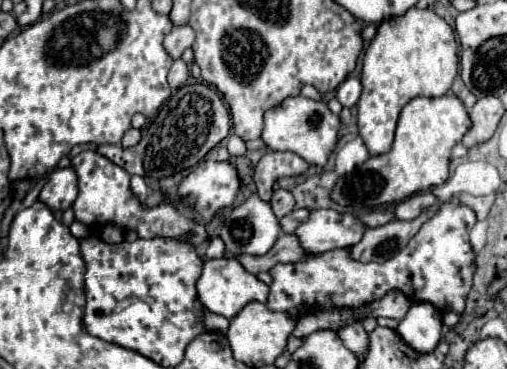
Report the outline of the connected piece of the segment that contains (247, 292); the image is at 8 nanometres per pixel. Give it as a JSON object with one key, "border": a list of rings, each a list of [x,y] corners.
{"border":[[[223,257],[205,261],[203,273],[197,279],[195,287],[197,287],[197,295],[203,307],[227,319],[233,319],[233,315],[237,315],[251,301],[267,303],[267,295],[269,295],[269,287],[263,281],[259,281],[255,275],[249,275],[235,259],[223,259]]]}

